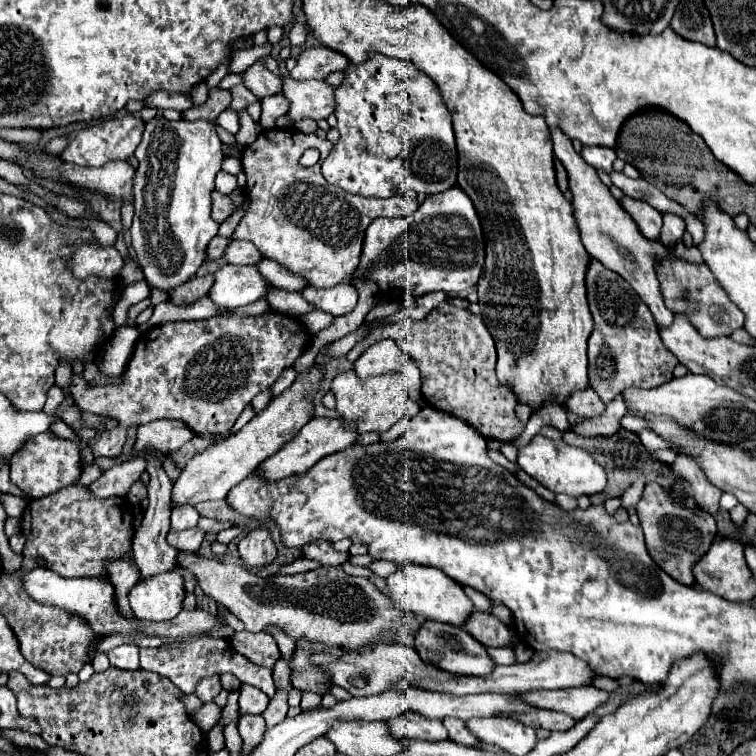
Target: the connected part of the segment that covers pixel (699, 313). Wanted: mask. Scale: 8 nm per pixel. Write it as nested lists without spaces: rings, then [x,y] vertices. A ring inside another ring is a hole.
[[[671,258],[657,262],[657,278],[661,282],[661,292],[665,298],[665,306],[673,314],[685,314],[687,308],[687,320],[697,328],[697,332],[703,338],[717,338],[717,336],[729,336],[733,330],[743,328],[743,314],[739,308],[729,300],[717,278],[713,276],[711,268],[707,264],[693,264],[683,258]],[[689,290],[689,300],[685,302],[683,292]]]

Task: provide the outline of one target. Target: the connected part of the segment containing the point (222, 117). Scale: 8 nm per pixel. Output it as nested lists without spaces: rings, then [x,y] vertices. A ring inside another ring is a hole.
[[[225,110],[225,112],[221,112],[221,114],[217,116],[215,122],[217,122],[221,128],[225,128],[227,132],[237,134],[237,130],[239,130],[239,112],[235,112],[235,110]]]

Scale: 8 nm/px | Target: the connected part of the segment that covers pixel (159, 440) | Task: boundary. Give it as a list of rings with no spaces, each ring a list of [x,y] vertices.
[[[169,419],[156,420],[155,422],[151,422],[151,424],[139,426],[135,450],[143,450],[145,444],[149,448],[165,444],[157,452],[161,452],[161,454],[167,452],[169,454],[169,452],[177,450],[181,446],[181,442],[187,442],[191,438],[193,438],[193,434],[189,432],[189,428],[185,424],[181,424],[181,421]]]

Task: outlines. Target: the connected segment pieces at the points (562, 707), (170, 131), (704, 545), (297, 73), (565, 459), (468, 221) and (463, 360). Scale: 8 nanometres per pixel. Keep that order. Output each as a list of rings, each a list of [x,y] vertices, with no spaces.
[[[595,686],[565,688],[565,690],[537,690],[537,692],[523,692],[519,696],[525,704],[531,704],[533,708],[563,712],[573,716],[575,720],[581,720],[587,714],[595,712],[609,698],[607,692]]]
[[[161,114],[145,124],[143,142],[135,150],[139,168],[135,174],[135,216],[131,224],[131,246],[137,262],[143,268],[145,280],[151,288],[171,292],[195,276],[207,260],[207,244],[217,234],[219,224],[211,218],[211,192],[215,190],[215,176],[223,164],[223,142],[217,136],[215,122],[169,122]]]
[[[657,482],[645,484],[643,496],[637,504],[637,516],[645,532],[647,552],[657,562],[657,566],[663,568],[677,582],[685,586],[695,586],[693,566],[707,554],[711,542],[717,536],[715,518],[709,516],[707,512],[695,516],[693,510],[687,508],[687,492],[681,484],[663,488]]]
[[[317,46],[317,48],[307,48],[299,54],[297,58],[297,66],[291,70],[291,78],[293,80],[325,80],[327,74],[337,72],[337,70],[345,70],[349,66],[349,60],[327,48],[327,46]]]
[[[535,436],[527,446],[519,448],[519,458],[517,464],[531,476],[535,478],[539,484],[543,484],[545,488],[549,488],[555,494],[567,494],[567,496],[591,496],[591,494],[599,494],[603,492],[605,484],[607,484],[607,476],[605,470],[581,448],[569,446],[563,440],[547,440],[543,436]]]
[[[453,186],[451,190],[445,190],[445,192],[427,196],[425,202],[419,206],[419,210],[417,210],[413,216],[409,216],[409,218],[377,218],[375,224],[371,224],[371,226],[367,228],[365,244],[363,244],[363,254],[361,254],[361,264],[359,264],[359,268],[357,268],[357,272],[355,272],[353,278],[361,278],[361,276],[365,274],[367,280],[377,282],[379,288],[381,288],[381,298],[382,292],[386,290],[387,292],[397,290],[399,294],[403,291],[404,294],[411,294],[411,296],[415,296],[415,298],[417,298],[417,296],[423,296],[423,294],[427,294],[427,292],[433,292],[433,290],[441,290],[441,292],[445,292],[445,294],[449,294],[449,292],[463,292],[463,290],[467,290],[467,288],[471,288],[471,286],[477,284],[479,274],[481,274],[481,266],[483,266],[483,258],[485,258],[483,232],[481,232],[481,224],[479,224],[479,220],[477,220],[477,212],[475,212],[475,208],[473,208],[473,202],[469,200],[469,196],[465,196],[465,192],[461,192],[461,188]]]
[[[443,302],[423,320],[411,324],[411,332],[399,342],[399,348],[417,362],[423,378],[423,398],[431,406],[469,424],[487,440],[511,442],[523,432],[525,426],[515,416],[517,398],[495,376],[495,342],[481,316]]]

